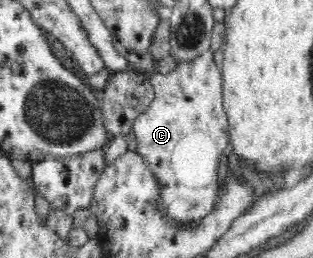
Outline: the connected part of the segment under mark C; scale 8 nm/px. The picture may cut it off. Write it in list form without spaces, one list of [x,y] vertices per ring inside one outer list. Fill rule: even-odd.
[[[209,49],[191,62],[177,62],[175,70],[161,74],[159,70],[147,70],[146,78],[155,91],[147,111],[135,119],[132,132],[137,140],[136,153],[151,171],[159,186],[159,196],[153,201],[156,213],[168,218],[177,228],[194,227],[212,211],[218,195],[219,164],[230,148],[228,120],[223,108],[223,74]]]

